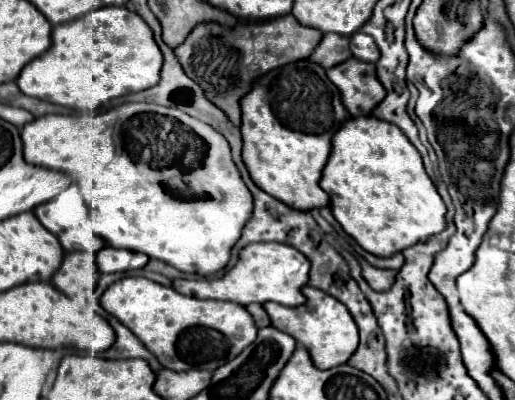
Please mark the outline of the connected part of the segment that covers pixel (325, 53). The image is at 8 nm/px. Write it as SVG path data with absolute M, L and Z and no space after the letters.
M324 34L324 38L320 40L320 44L316 46L316 50L312 52L312 60L316 60L318 64L324 64L324 68L330 68L342 60L346 60L350 56L348 52L348 38L340 36L340 34Z

